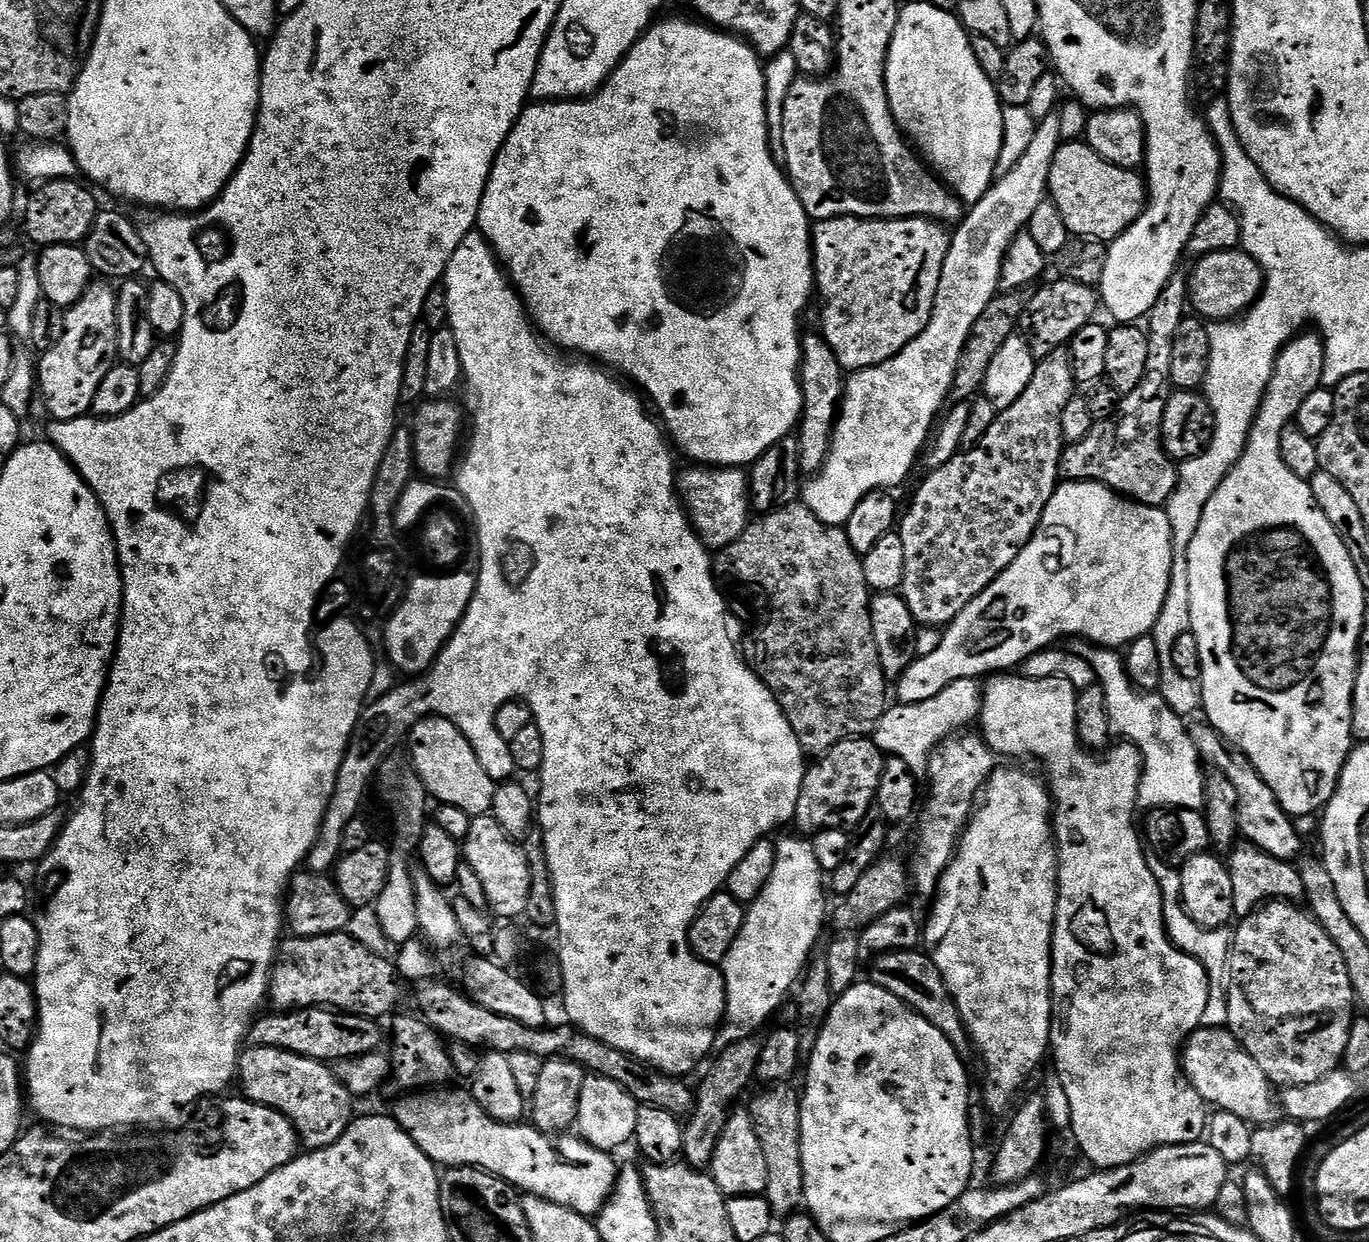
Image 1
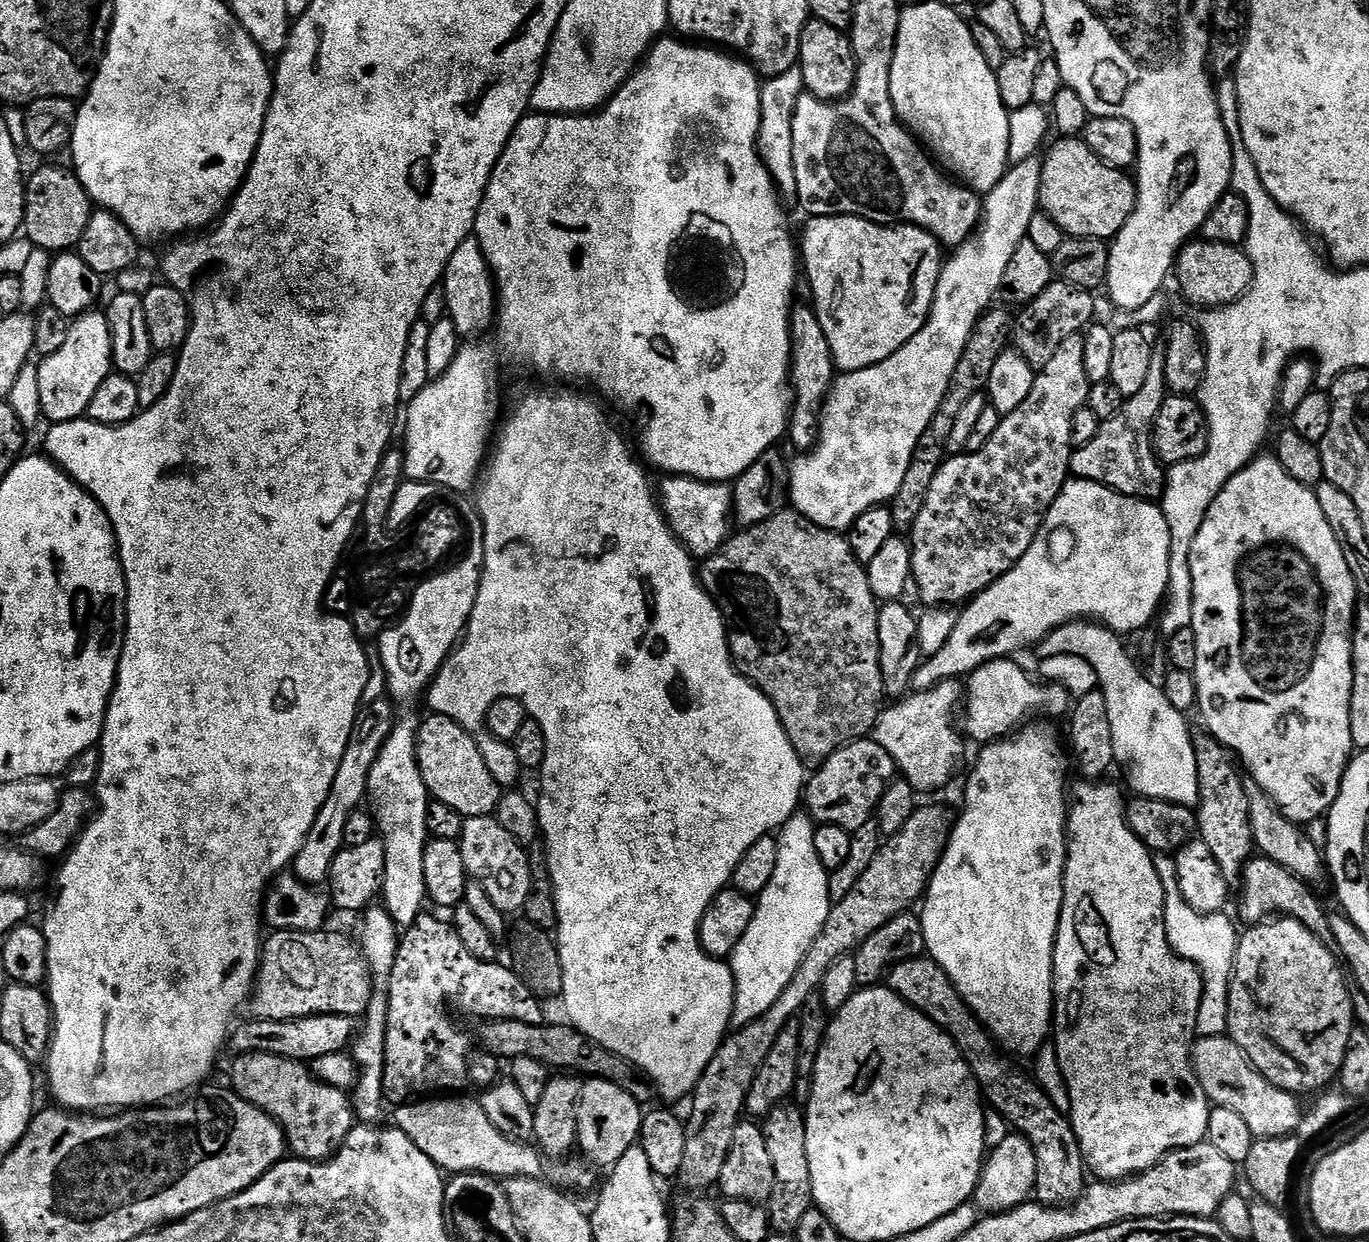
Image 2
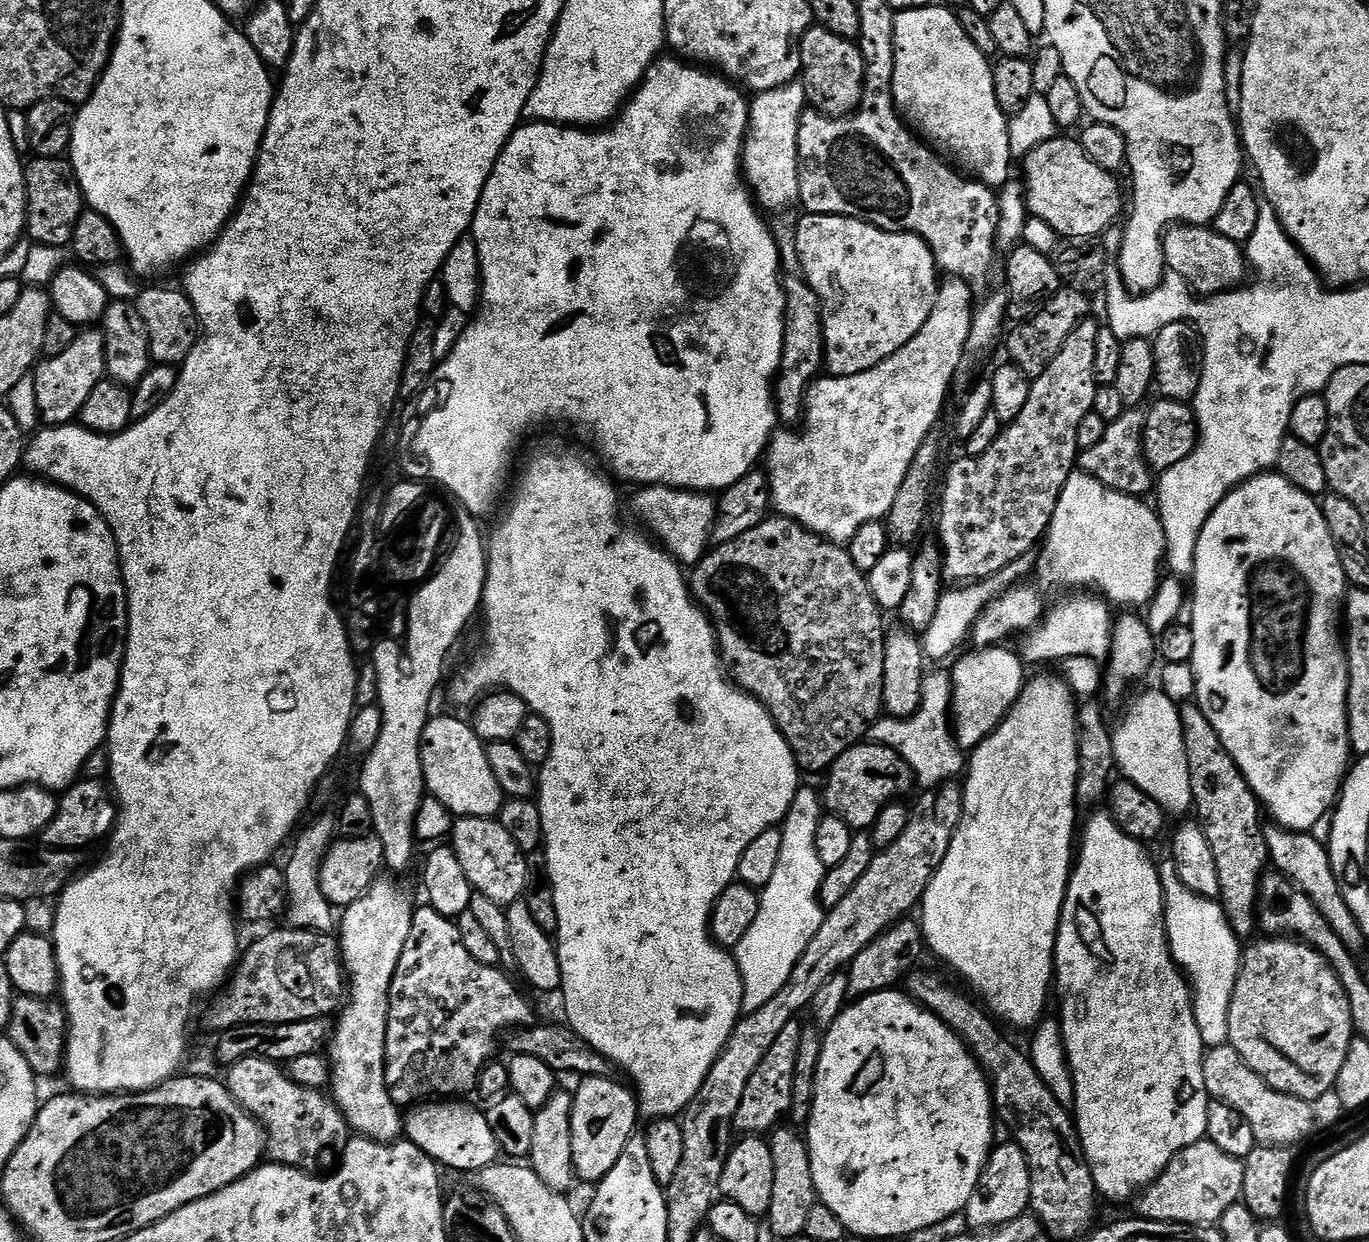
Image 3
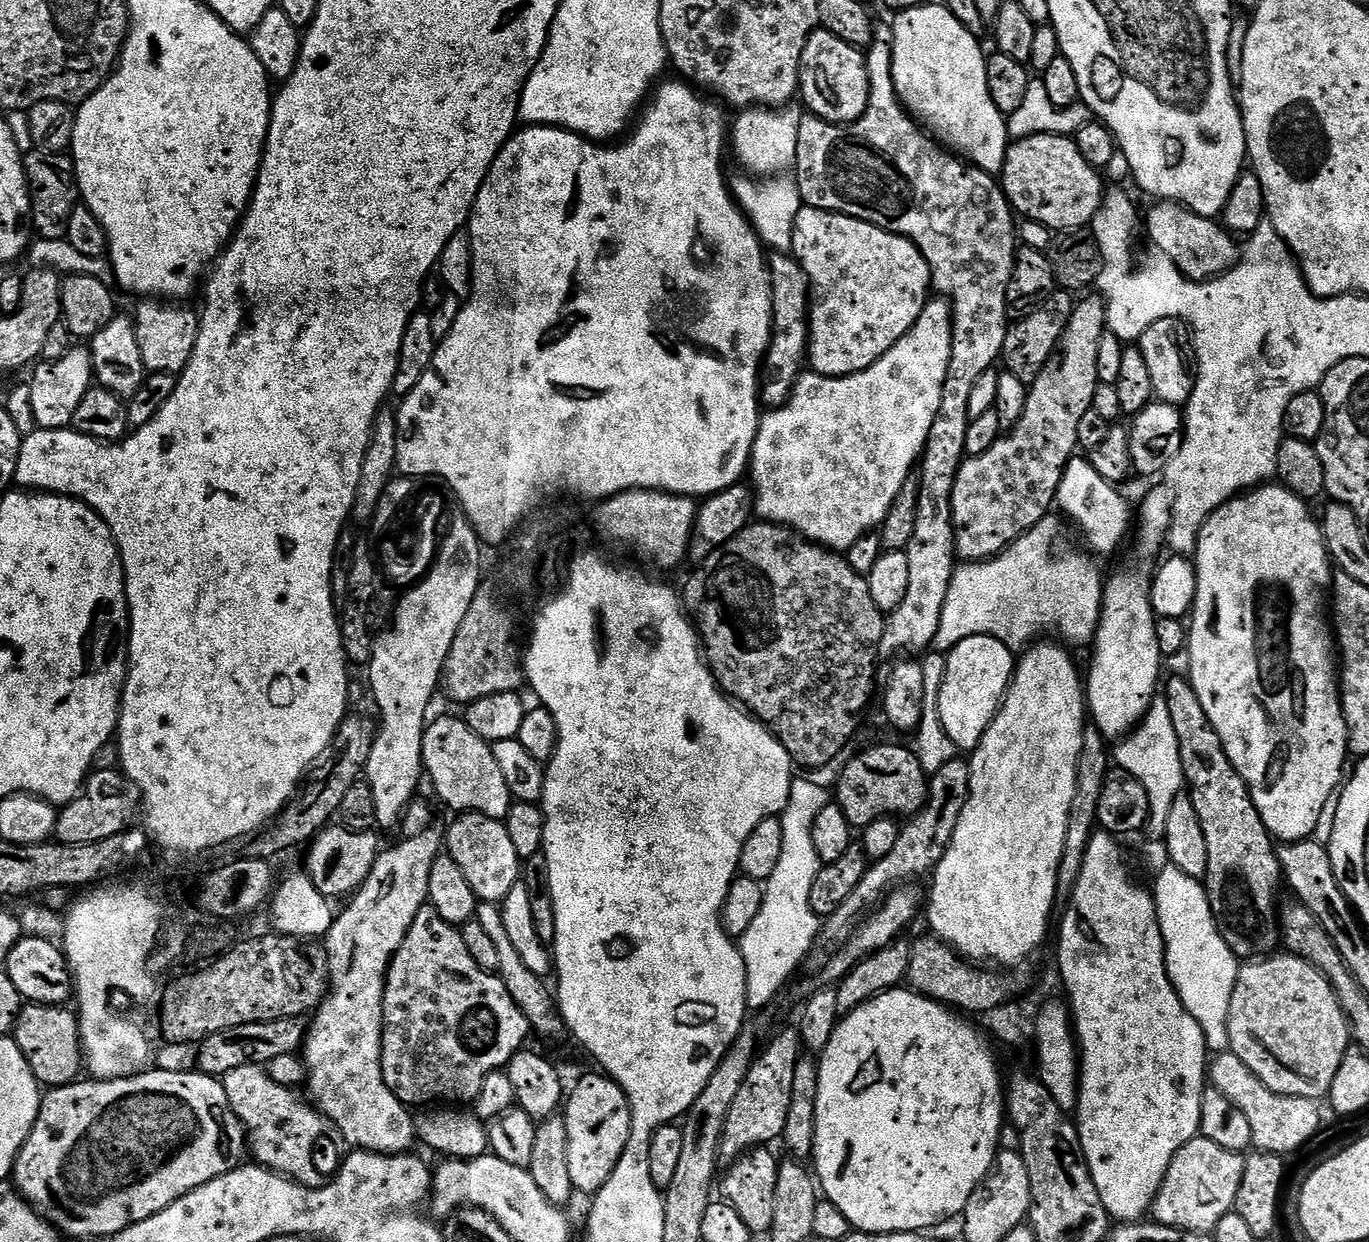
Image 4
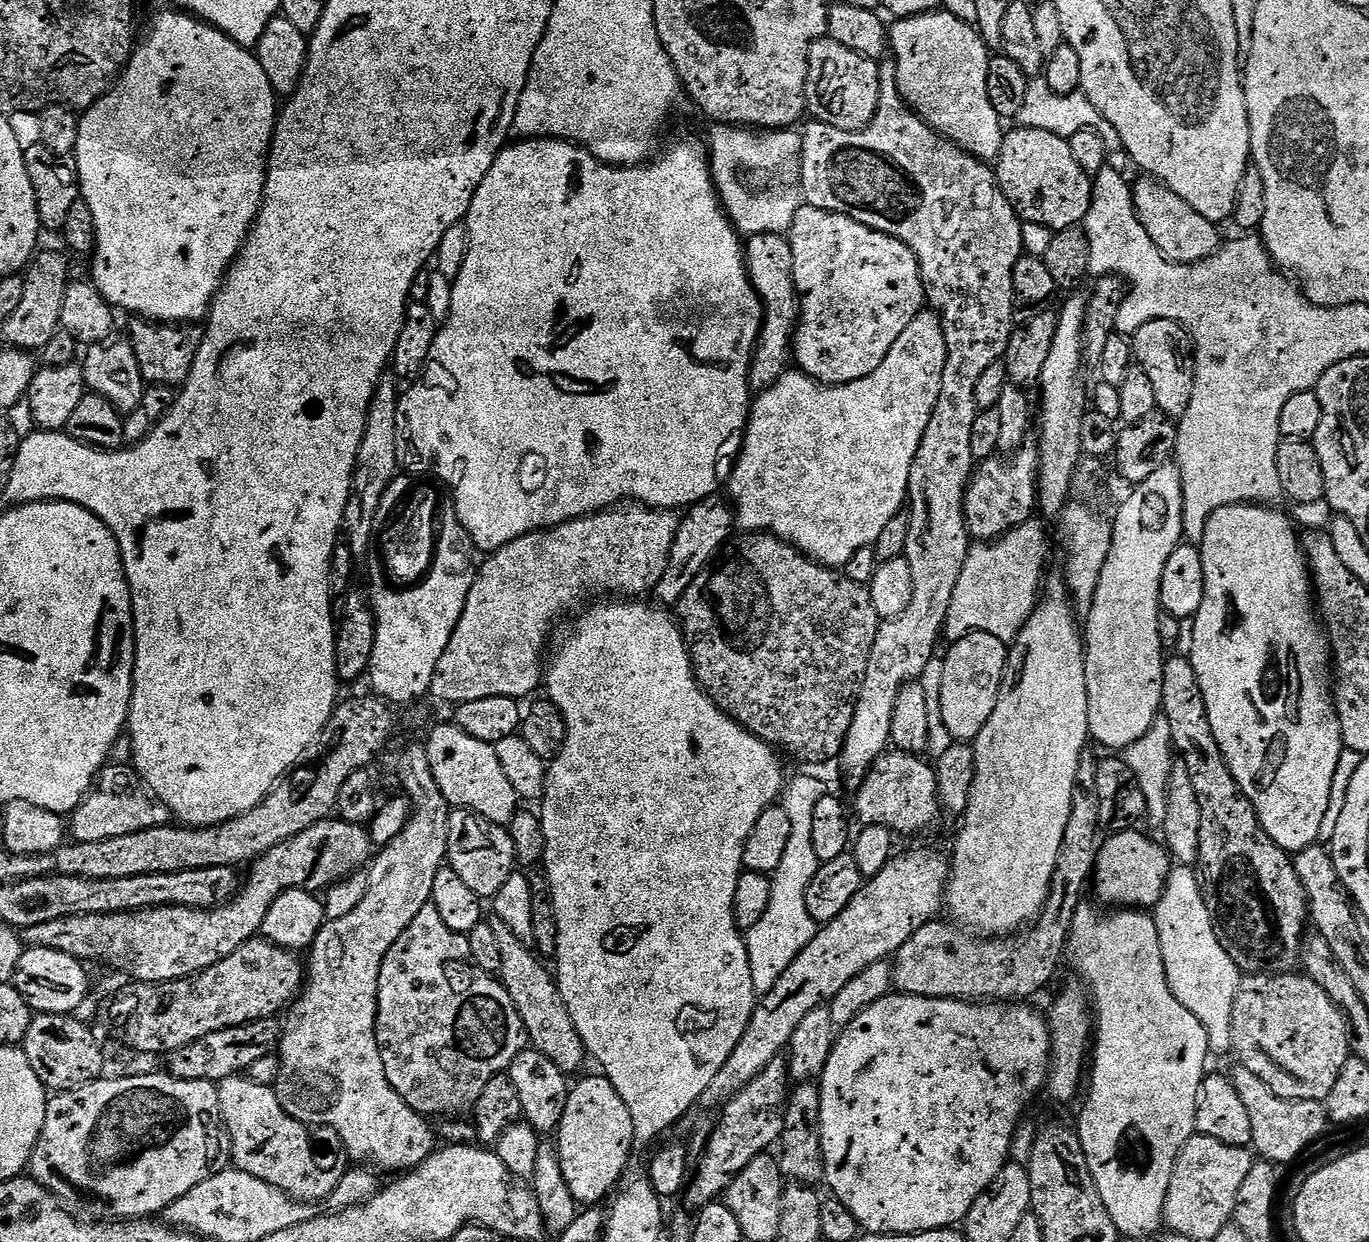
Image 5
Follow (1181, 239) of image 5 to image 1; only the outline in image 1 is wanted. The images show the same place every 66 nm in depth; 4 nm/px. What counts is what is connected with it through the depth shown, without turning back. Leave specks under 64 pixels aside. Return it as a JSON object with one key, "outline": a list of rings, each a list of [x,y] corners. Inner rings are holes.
{"outline":[[[1240,248],[1206,254],[1195,261],[1192,276],[1187,277],[1188,303],[1197,317],[1208,322],[1234,320],[1256,303],[1264,290],[1264,271],[1259,262]]]}

